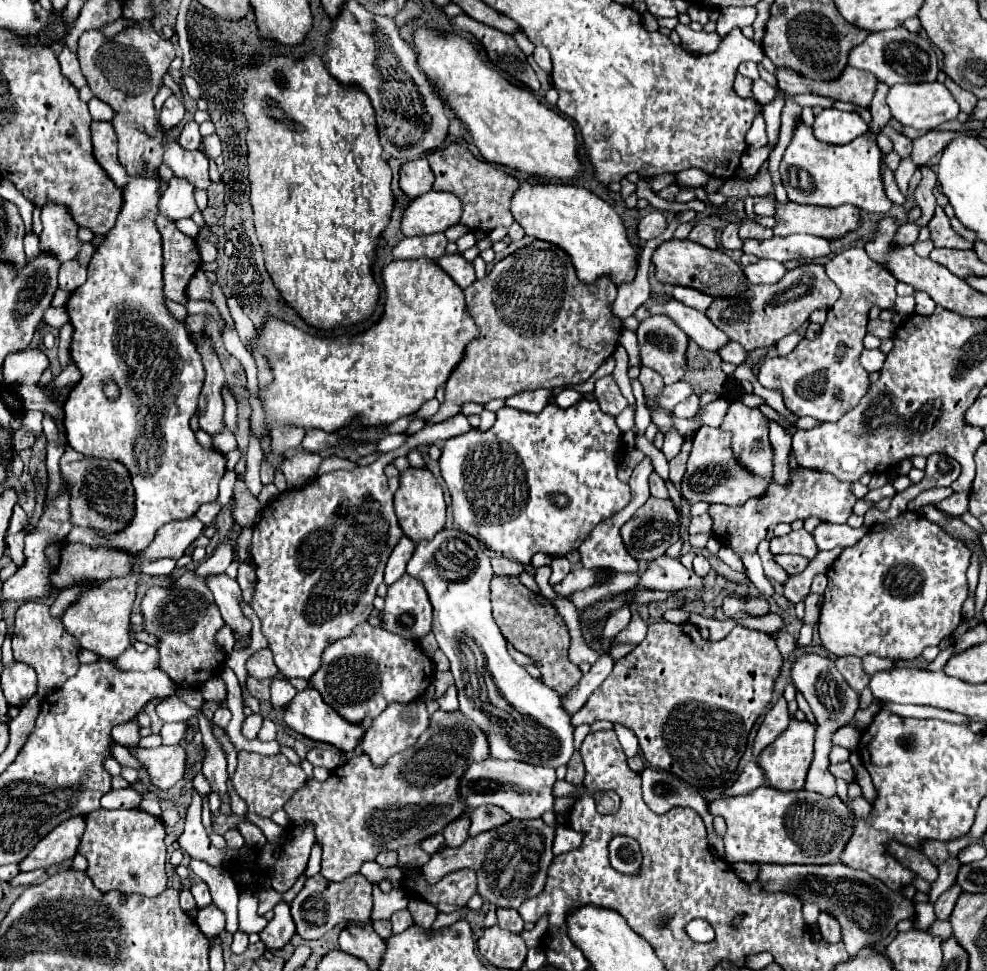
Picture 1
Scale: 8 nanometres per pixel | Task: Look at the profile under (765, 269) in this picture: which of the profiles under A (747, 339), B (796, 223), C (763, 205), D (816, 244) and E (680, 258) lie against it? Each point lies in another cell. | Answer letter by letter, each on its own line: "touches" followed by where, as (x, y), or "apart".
A: touches (769, 283)
B: apart
C: apart
D: touches (771, 259)
E: touches (745, 275)

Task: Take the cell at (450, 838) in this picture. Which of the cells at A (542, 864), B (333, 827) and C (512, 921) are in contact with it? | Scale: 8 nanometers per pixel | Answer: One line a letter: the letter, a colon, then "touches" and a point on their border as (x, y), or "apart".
A: touches (457, 847)
B: touches (453, 821)
C: apart

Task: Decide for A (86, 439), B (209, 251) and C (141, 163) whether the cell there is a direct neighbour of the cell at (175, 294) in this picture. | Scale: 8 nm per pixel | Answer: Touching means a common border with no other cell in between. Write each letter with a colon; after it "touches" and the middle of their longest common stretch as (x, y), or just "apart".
A: touches (162, 255)
B: touches (198, 250)
C: apart

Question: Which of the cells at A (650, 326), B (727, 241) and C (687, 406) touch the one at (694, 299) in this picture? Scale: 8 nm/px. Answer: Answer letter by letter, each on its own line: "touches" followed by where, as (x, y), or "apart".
A: apart
B: apart
C: apart

